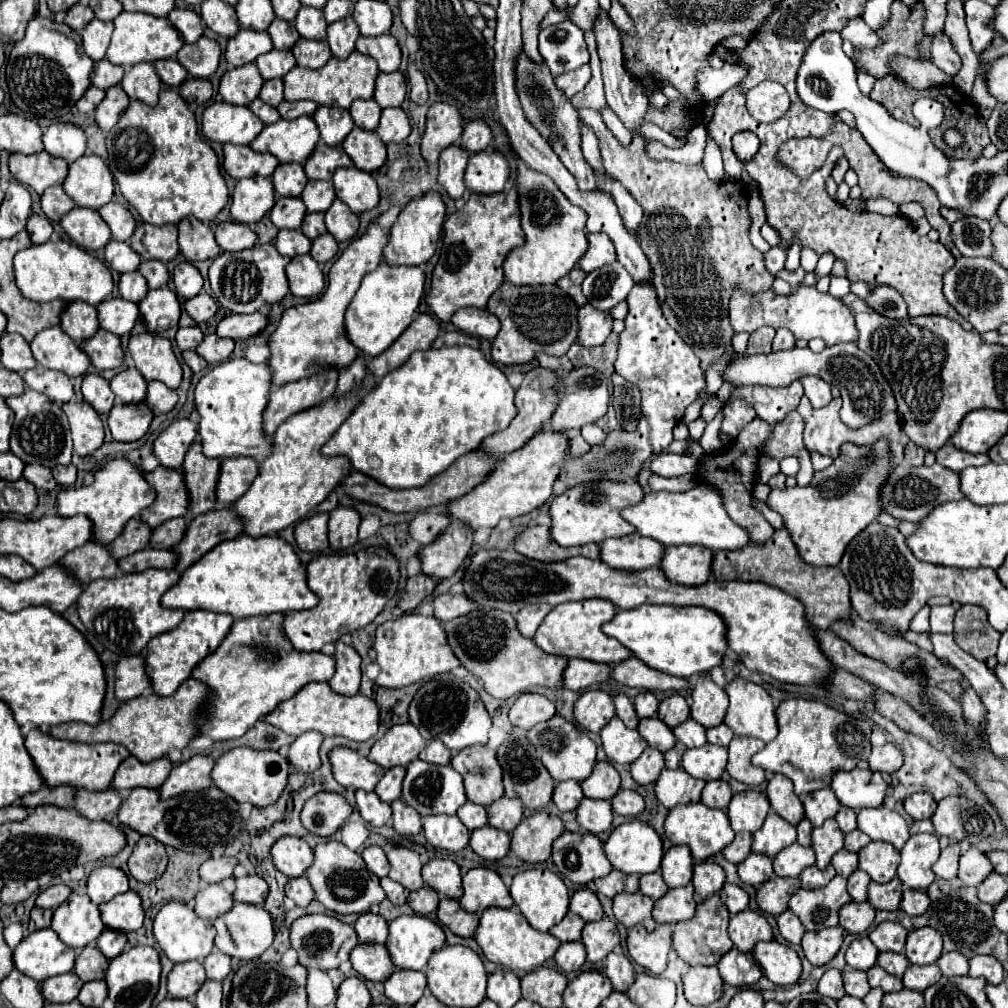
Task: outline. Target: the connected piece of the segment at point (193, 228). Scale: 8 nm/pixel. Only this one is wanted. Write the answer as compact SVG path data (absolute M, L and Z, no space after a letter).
M187 217L177 225L179 253L187 261L205 261L215 257L217 241L213 239L211 227L195 217Z

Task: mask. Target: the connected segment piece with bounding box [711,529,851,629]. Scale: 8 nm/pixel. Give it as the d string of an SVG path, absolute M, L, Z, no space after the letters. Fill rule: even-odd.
M777 529L775 535L771 539L767 539L767 543L763 547L755 547L755 543L749 543L737 551L719 551L713 555L713 563L711 563L711 571L713 577L719 581L763 581L767 585L779 587L781 591L793 595L795 599L799 599L807 611L807 619L811 625L819 627L819 629L829 629L831 621L837 619L845 619L851 611L851 603L849 603L849 583L845 579L845 575L839 571L839 567L811 567L807 565L799 553L797 547L791 541L791 535L787 529Z

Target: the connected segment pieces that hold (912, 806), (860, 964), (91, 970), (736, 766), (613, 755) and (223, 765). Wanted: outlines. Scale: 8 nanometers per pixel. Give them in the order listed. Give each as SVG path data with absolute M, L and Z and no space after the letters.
M913 793L911 797L905 799L905 811L913 819L929 819L935 813L935 809L937 809L937 803L927 793Z
M861 935L857 939L853 939L853 943L849 945L847 953L845 953L845 961L859 971L869 971L875 963L877 963L877 947L871 943L871 939L867 935Z
M87 945L77 953L73 971L81 981L95 981L95 979L105 979L107 967L109 959L97 949L97 945Z
M733 737L731 745L729 745L729 763L727 763L727 771L733 779L745 783L745 785L761 785L767 777L765 771L761 767L751 765L751 757L761 751L765 747L765 743L761 739L753 739L753 737Z
M613 717L611 723L601 729L601 741L607 759L619 765L633 763L647 749L647 741L643 741L637 731L627 729L619 717Z
M235 747L223 753L211 771L211 781L215 787L219 787L225 795L231 795L231 799L237 803L251 803L255 807L273 805L283 793L287 777L289 763L285 757L281 757L277 751L255 751L249 747Z

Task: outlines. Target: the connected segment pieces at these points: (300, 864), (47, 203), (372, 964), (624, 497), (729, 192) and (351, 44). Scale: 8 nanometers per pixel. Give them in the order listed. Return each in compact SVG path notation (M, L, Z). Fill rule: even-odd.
M281 837L271 847L273 865L287 877L303 877L313 863L313 849L299 837Z
M55 185L55 187L49 187L41 197L41 207L51 221L59 221L65 213L69 213L75 207L75 201L71 201L65 195L61 185Z
M359 943L351 951L351 963L361 977L373 983L381 983L393 973L393 963L387 947L377 943Z
M599 481L585 483L573 489L567 489L563 495L555 497L549 515L551 515L551 537L561 547L585 545L585 543L601 543L609 537L623 537L635 531L623 517L621 509L631 507L643 499L643 487L637 481L615 483L615 481Z
M581 109L581 111L577 111L577 113L579 113L579 121L581 121L583 125L587 125L589 129L593 129L593 133L597 135L597 139L599 139L599 149L601 149L601 159L603 159L603 167L607 169L607 173L609 173L611 177L615 177L619 183L623 183L623 187L643 205L645 217L643 217L643 223L641 223L641 227L639 227L637 237L639 237L639 245L641 245L643 253L647 255L647 259L649 259L649 263L651 263L653 285L655 285L655 289L657 289L663 315L665 315L667 323L683 337L683 341L685 341L685 343L693 349L693 353L701 359L703 371L707 371L709 365L713 365L713 363L731 347L733 331L731 331L731 321L729 321L729 299L731 299L731 295L733 295L733 289L739 287L739 289L743 289L743 291L747 291L747 293L763 293L763 291L769 291L771 285L773 285L773 275L769 275L767 269L763 267L763 253L757 251L757 249L751 245L751 241L749 241L749 225L751 225L751 219L749 219L749 213L747 213L747 189L745 189L745 185L743 185L741 181L721 181L721 185L719 185L719 183L713 183L713 181L707 177L707 173L705 173L703 167L685 167L685 165L671 163L671 161L655 163L655 161L651 161L651 159L645 155L645 147L643 147L645 143L643 143L641 137L633 137L633 145L625 147L625 145L621 145L621 143L617 141L617 137L605 127L605 123L603 123L603 119L601 119L601 115L599 115L597 111L593 111L593 109Z
M353 17L335 21L327 27L327 43L331 47L333 57L347 59L349 53L355 49L355 41L359 37L359 27Z

